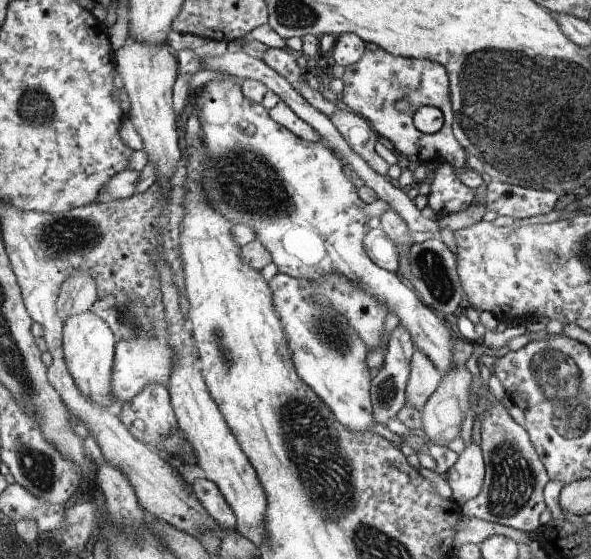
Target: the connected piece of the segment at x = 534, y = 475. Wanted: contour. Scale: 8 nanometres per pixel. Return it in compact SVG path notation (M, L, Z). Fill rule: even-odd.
M473 377L472 389L478 399L474 407L474 419L481 421L481 448L485 457L487 474L480 495L463 504L463 513L468 518L501 523L530 534L540 527L540 517L546 511L544 487L548 485L551 476L527 428L518 425L512 419L502 400L500 401L488 386L484 387L482 377Z

